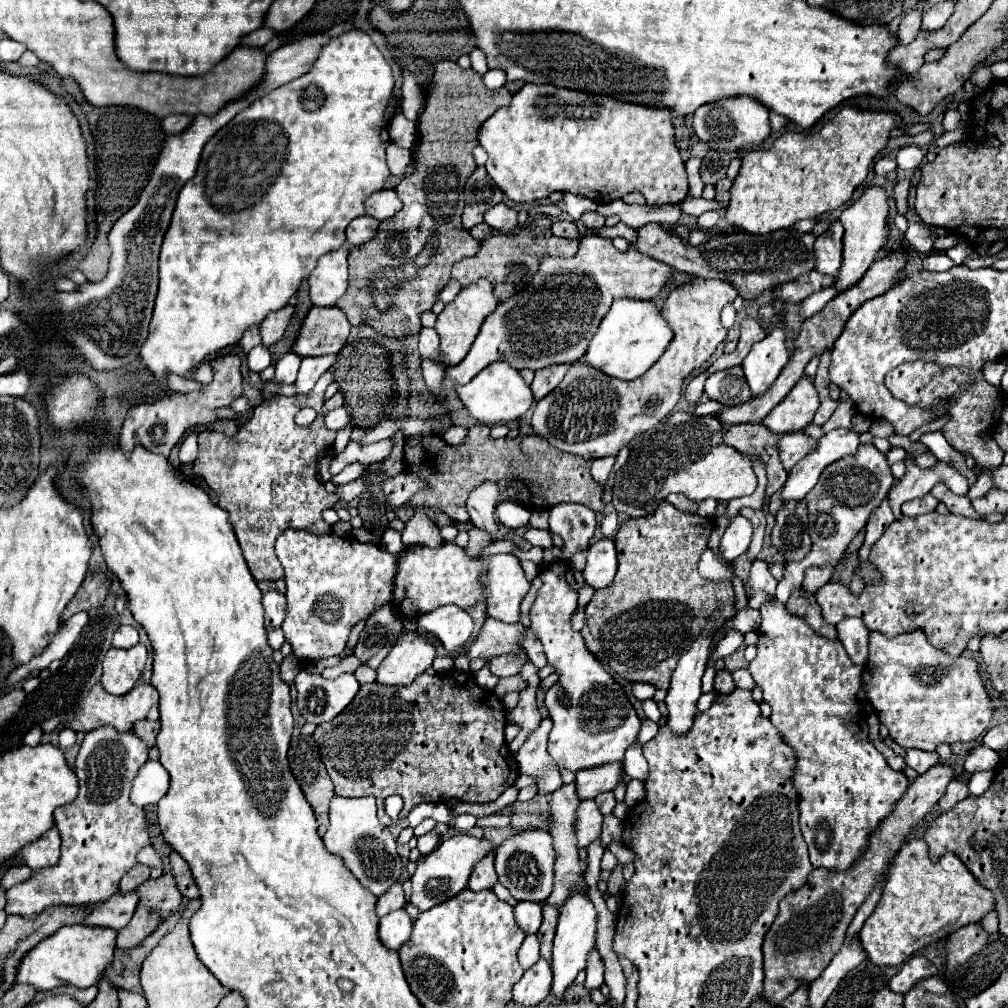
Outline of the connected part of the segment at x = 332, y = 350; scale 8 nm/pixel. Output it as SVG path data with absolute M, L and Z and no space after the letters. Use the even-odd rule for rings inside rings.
M313 306L305 316L301 330L295 338L293 352L299 356L325 356L337 354L349 336L349 322L337 308Z

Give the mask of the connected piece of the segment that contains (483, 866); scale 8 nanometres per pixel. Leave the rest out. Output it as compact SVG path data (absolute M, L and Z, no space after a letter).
M485 856L483 860L479 860L479 864L475 864L475 872L471 872L471 880L467 888L477 892L477 890L491 888L495 882L497 882L497 874L493 868L493 856Z

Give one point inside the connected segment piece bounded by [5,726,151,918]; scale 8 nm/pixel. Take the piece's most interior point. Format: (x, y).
(101, 831)

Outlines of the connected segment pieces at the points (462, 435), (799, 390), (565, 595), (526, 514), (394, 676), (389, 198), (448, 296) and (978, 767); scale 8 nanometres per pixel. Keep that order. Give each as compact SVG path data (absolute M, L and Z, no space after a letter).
M452 425L442 436L442 438L447 442L447 444L451 444L457 446L465 442L467 437L467 429L461 426Z
M801 378L785 400L775 406L773 412L763 420L763 424L775 434L799 432L813 422L813 416L819 408L819 396L809 378Z
M555 560L541 568L539 578L543 586L535 598L529 618L531 630L543 644L547 662L559 674L557 684L545 692L545 708L553 722L549 732L549 754L559 768L579 772L609 762L621 762L625 750L637 738L641 720L637 718L625 690L587 650L581 632L571 628L569 620L577 608L577 592L565 578L567 570L569 568L563 560Z
M501 502L497 506L495 514L501 524L505 524L507 528L513 528L513 530L529 526L529 518L531 518L531 510L521 504L515 504L515 502Z
M419 632L407 634L377 668L377 682L387 686L407 686L423 674L435 658L435 648Z
M379 190L365 200L365 214L373 216L375 220L387 220L401 210L401 200L397 198L395 190Z
M451 280L451 282L443 288L443 292L441 292L441 296L439 296L441 302L443 302L443 304L449 304L451 300L455 300L455 296L459 294L459 290L461 290L461 286L459 286L455 280Z
M977 746L975 750L969 752L967 760L965 760L965 770L969 774L975 772L983 772L983 770L995 770L995 766L999 764L999 754L987 746Z

